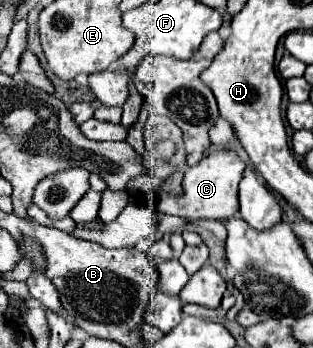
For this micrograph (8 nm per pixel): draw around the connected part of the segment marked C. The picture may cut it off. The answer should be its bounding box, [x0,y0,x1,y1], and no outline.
[157,151,245,225]

